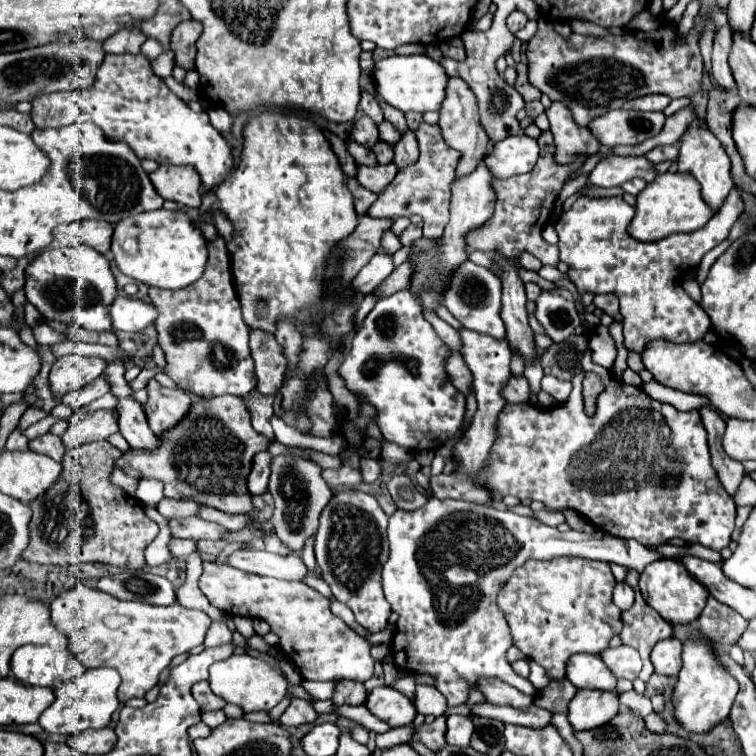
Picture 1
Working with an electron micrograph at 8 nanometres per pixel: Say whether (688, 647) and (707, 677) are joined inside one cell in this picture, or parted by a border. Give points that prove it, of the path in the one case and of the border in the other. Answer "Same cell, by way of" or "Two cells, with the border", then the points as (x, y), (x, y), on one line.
Same cell, by way of (698, 672)

